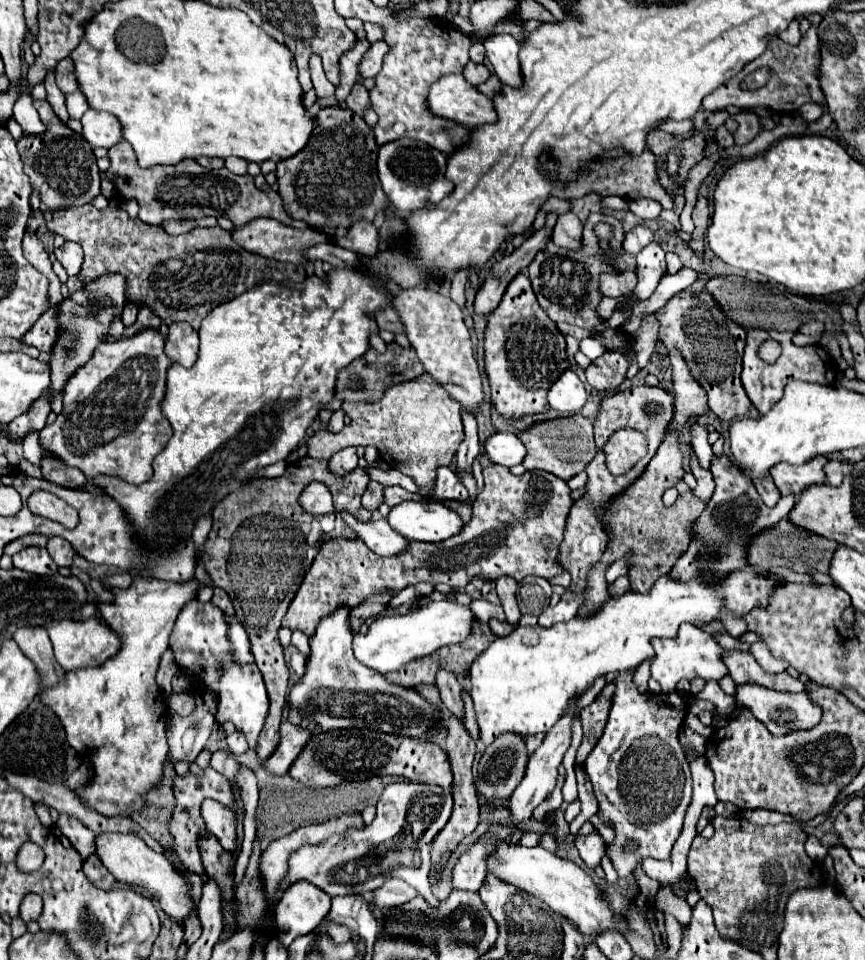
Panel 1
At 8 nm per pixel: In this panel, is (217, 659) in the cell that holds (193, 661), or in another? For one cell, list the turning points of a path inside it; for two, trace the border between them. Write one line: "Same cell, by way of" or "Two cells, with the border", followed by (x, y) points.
Same cell, by way of (205, 663)

